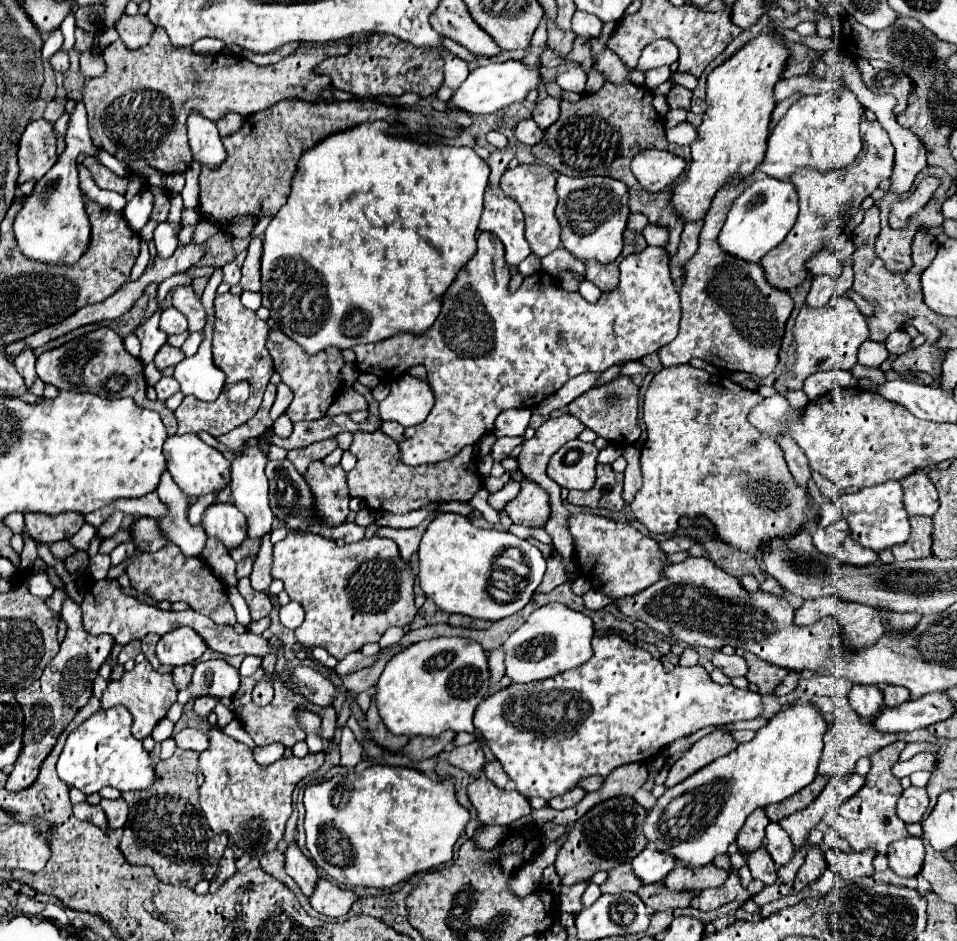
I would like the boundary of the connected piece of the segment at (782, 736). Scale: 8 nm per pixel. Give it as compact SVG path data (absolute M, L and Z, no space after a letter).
M801 700L783 706L763 728L755 732L753 740L739 744L731 754L707 764L681 784L669 788L657 800L657 804L647 816L647 836L661 836L659 824L667 806L675 798L695 794L695 800L681 810L675 826L671 828L673 838L649 840L647 846L653 850L671 852L671 856L691 868L699 868L713 862L715 856L727 852L729 844L737 838L737 832L755 808L765 808L767 804L781 802L815 780L823 752L825 732L825 716L815 704Z

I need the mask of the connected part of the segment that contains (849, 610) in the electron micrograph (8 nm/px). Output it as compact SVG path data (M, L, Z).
M839 596L805 600L803 606L795 612L795 624L807 626L825 616L837 618L839 626L843 628L841 636L855 648L875 644L885 632L881 612L877 608L849 602Z

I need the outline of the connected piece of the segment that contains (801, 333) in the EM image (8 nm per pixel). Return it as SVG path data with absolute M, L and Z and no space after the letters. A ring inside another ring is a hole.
M833 296L831 302L825 308L813 310L803 306L797 322L795 322L795 346L797 346L797 358L793 376L787 378L789 390L801 390L803 380L819 370L849 370L853 364L857 364L857 350L867 340L867 324L859 308L853 300L847 296Z

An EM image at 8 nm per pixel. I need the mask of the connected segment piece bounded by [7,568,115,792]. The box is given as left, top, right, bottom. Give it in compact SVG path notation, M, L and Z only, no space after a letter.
M47 568L47 576L49 576L51 584L65 594L65 602L63 602L60 616L67 622L67 636L61 642L59 654L43 670L43 676L37 682L33 682L29 688L19 690L15 694L19 704L23 706L27 728L25 728L25 736L23 736L23 752L19 754L19 760L15 762L15 768L7 780L7 790L11 790L11 792L19 792L35 782L39 764L51 752L51 748L55 746L63 728L73 720L77 710L89 702L89 698L93 694L93 680L95 680L101 664L111 654L111 648L115 644L115 640L107 634L103 634L103 636L87 634L83 630L81 607L65 592L65 582L57 576L55 568Z

